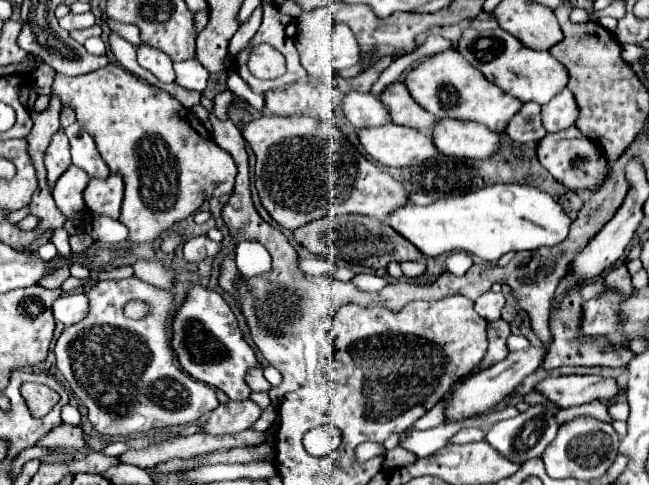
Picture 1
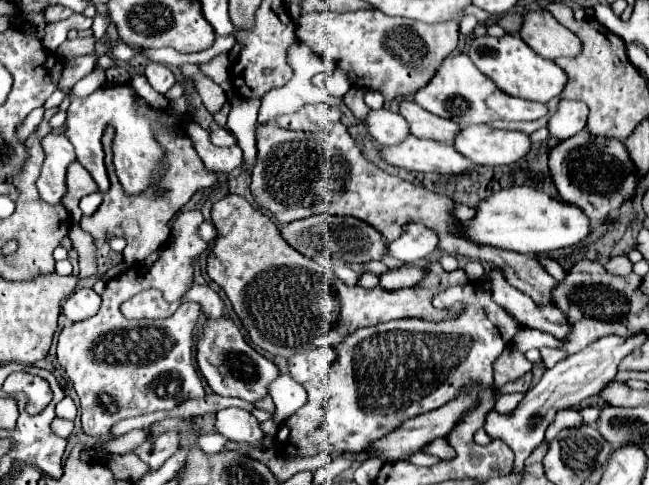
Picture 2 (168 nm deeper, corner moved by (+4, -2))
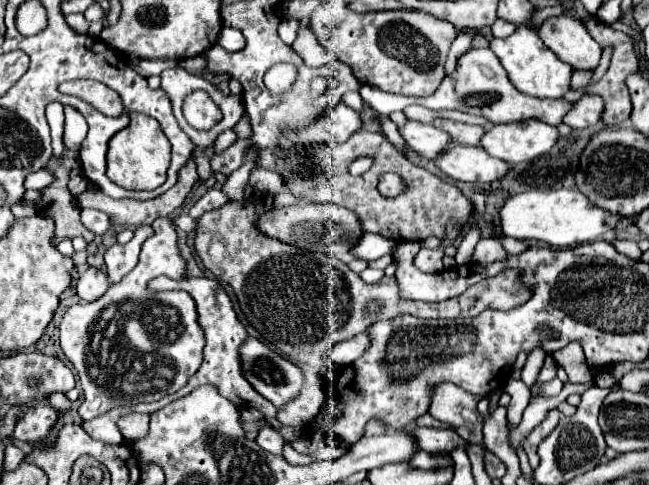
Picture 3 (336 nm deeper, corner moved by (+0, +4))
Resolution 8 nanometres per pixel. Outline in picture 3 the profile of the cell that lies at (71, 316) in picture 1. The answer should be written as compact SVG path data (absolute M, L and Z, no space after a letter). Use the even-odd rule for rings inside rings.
M88 267L80 279L78 279L78 285L76 285L76 291L80 295L80 301L82 303L90 303L90 301L96 301L98 297L102 297L108 289L108 279L106 275L96 269L96 267Z

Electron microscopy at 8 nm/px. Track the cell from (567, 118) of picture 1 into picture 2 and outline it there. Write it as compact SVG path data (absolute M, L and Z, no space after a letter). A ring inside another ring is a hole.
M560 99L556 113L548 121L548 131L556 139L568 139L586 127L588 107L582 101Z

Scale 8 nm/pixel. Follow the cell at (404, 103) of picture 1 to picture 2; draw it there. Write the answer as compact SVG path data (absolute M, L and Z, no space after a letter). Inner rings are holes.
M402 99L398 103L398 111L408 121L410 133L420 137L420 139L432 139L432 141L452 143L456 133L460 131L458 123L428 113L426 109L418 107L412 99Z

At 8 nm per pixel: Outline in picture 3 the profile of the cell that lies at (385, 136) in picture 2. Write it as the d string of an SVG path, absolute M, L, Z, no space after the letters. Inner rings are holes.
M408 121L402 129L400 135L406 139L408 147L420 153L426 159L436 159L452 141L446 131L436 129L434 125L424 125L418 121Z

